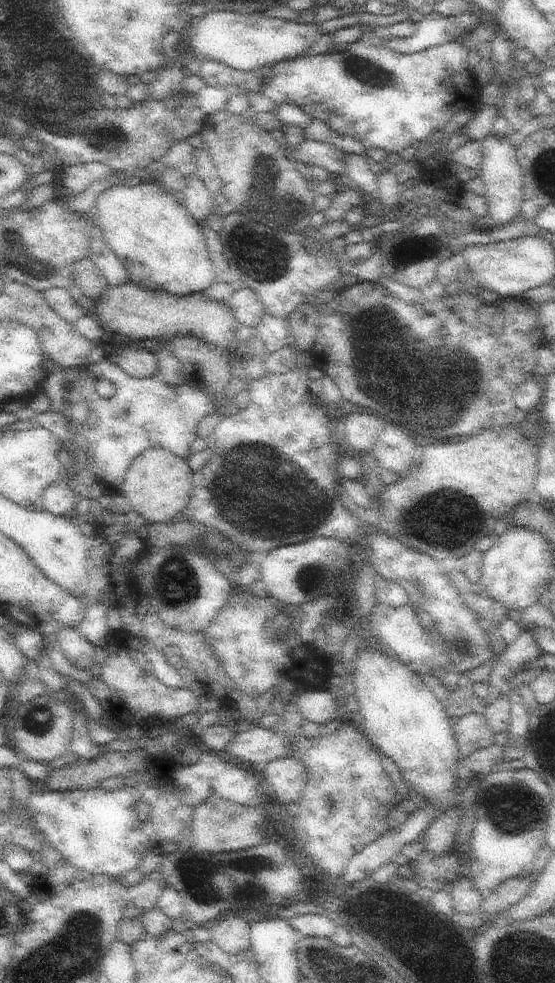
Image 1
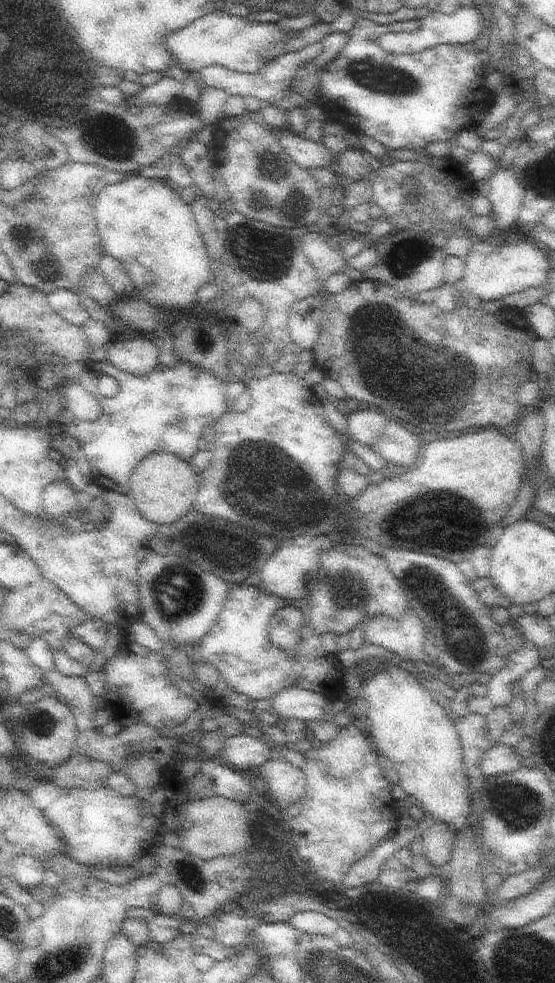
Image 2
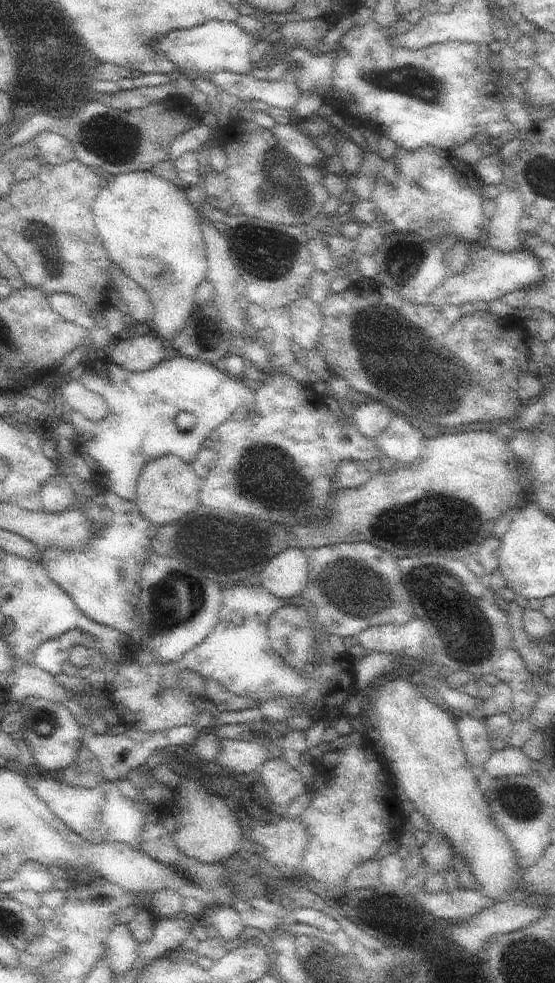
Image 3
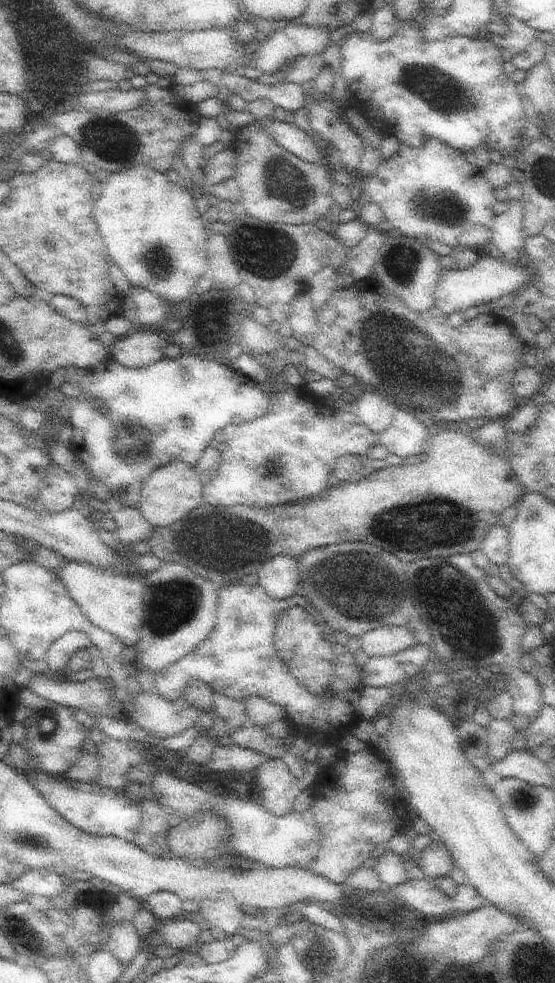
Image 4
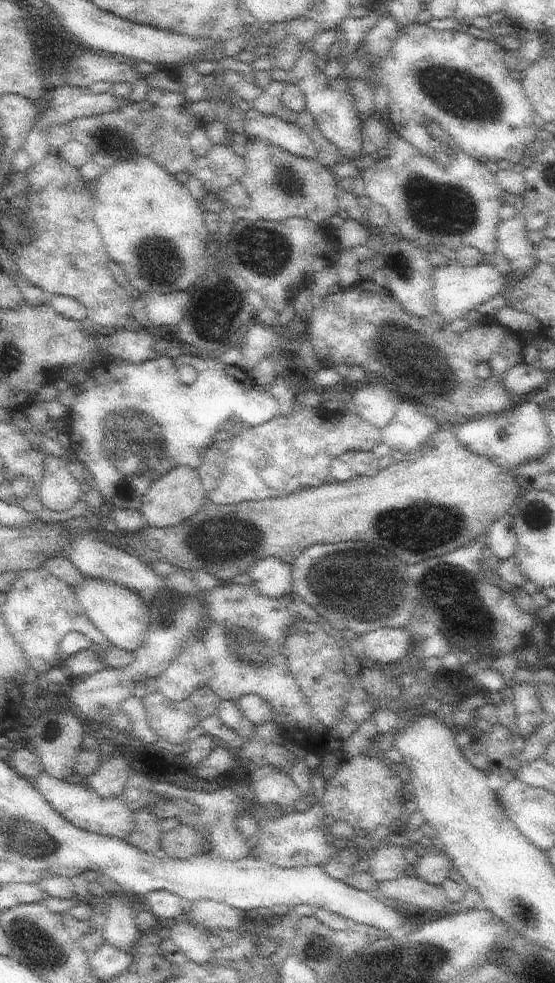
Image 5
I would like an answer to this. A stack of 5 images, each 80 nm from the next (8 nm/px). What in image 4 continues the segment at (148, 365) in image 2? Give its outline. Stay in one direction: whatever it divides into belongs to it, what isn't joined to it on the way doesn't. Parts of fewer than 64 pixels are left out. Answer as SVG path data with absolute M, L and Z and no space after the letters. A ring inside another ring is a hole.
M145 328L117 339L108 351L116 362L139 369L162 360L167 354L166 346L168 342L164 338Z

